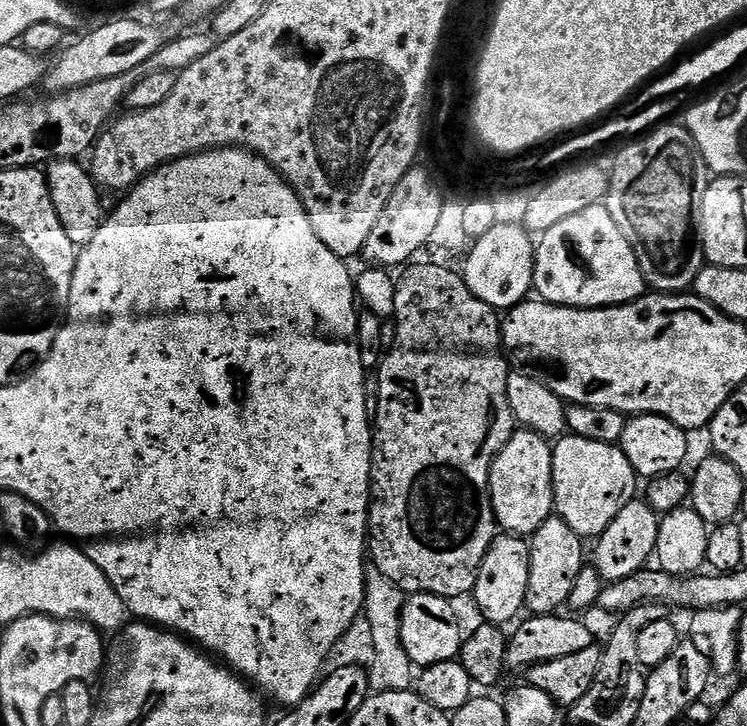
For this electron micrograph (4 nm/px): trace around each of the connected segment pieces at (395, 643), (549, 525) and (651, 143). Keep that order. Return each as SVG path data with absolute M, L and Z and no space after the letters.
M371 560L364 567L364 620L369 624L372 649L375 652L369 665L369 676L376 692L409 691L414 684L414 665L406 654L401 638L401 614L407 604L407 593L387 578Z
M549 516L530 537L530 586L526 594L526 608L534 616L550 616L559 613L567 605L570 590L580 571L586 567L585 541L559 516Z
M669 122L648 134L645 140L637 144L629 142L615 153L616 165L610 168L606 207L610 210L610 218L618 222L618 230L626 234L635 250L640 269L644 271L645 285L660 294L684 294L695 285L698 274L706 266L704 245L693 236L698 224L698 206L710 183L708 163L696 149L687 127L679 123Z

